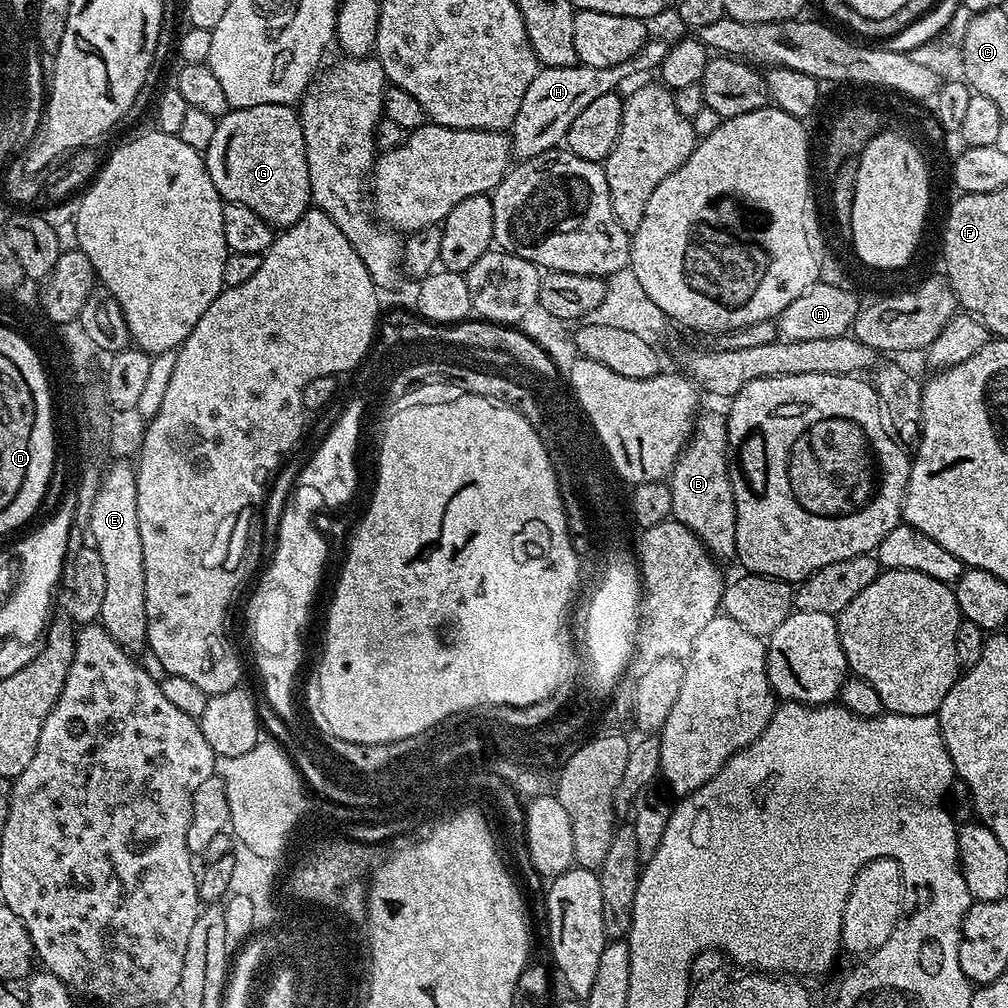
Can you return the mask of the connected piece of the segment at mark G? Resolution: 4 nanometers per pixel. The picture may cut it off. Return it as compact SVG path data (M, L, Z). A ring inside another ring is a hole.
M263 104L227 111L217 119L214 138L203 157L220 199L250 206L273 229L289 228L312 204L300 114L293 105Z

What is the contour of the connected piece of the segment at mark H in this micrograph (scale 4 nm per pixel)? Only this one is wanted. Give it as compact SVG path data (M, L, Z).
M649 38L642 50L634 54L634 58L618 66L595 68L578 62L574 66L561 68L541 67L534 82L530 82L530 87L526 90L526 98L522 98L522 106L518 106L518 114L512 119L510 139L513 157L517 161L529 160L563 145L570 130L570 122L574 122L574 118L578 118L578 114L582 114L582 110L586 110L586 106L590 106L594 98L602 98L602 94L617 91L621 87L619 84L630 79L635 72L659 69L669 47L669 41Z

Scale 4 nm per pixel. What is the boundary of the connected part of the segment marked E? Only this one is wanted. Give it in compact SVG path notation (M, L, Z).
M117 459L100 477L100 485L91 507L87 535L92 535L91 543L102 558L102 567L106 573L106 595L102 598L102 610L99 623L126 651L140 654L145 651L148 642L146 626L146 566L142 562L142 534L138 534L138 486L135 467L127 459Z

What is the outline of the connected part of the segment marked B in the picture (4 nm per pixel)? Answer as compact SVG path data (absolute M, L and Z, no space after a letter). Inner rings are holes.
M697 415L692 435L670 473L671 519L685 524L704 543L717 561L732 560L736 554L736 507L728 473L728 422L723 415Z

